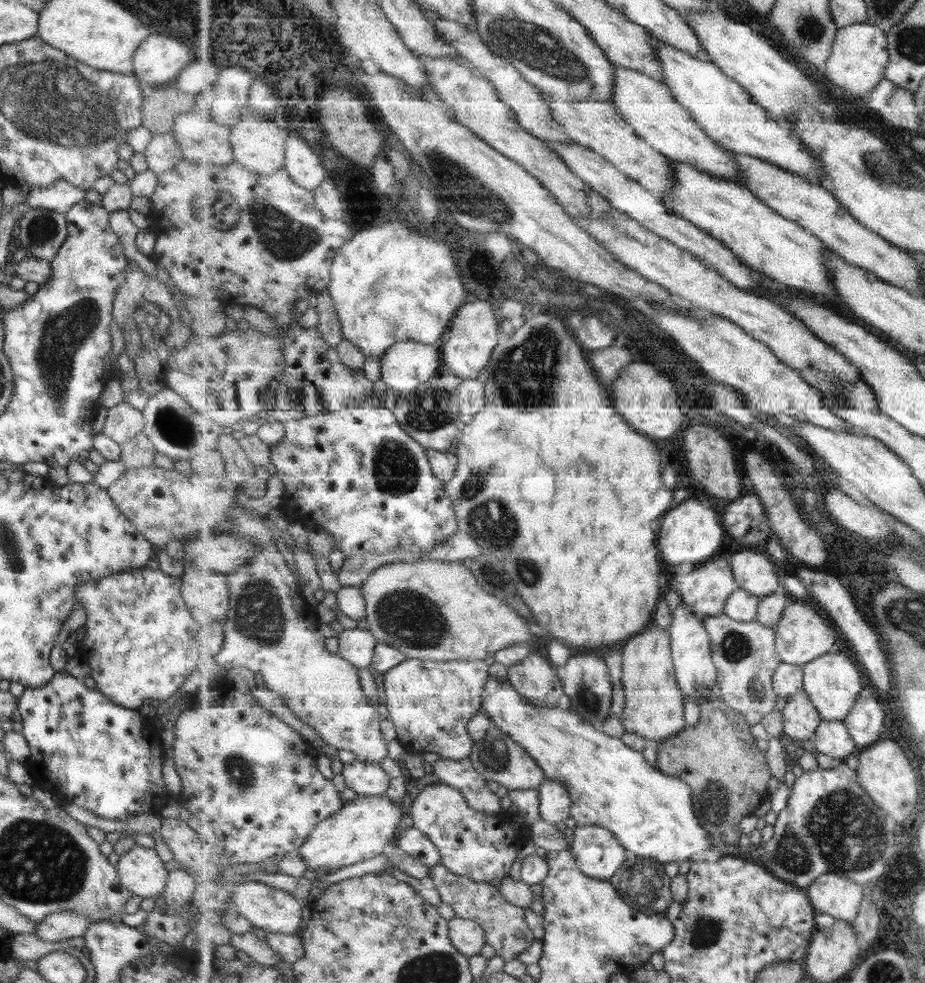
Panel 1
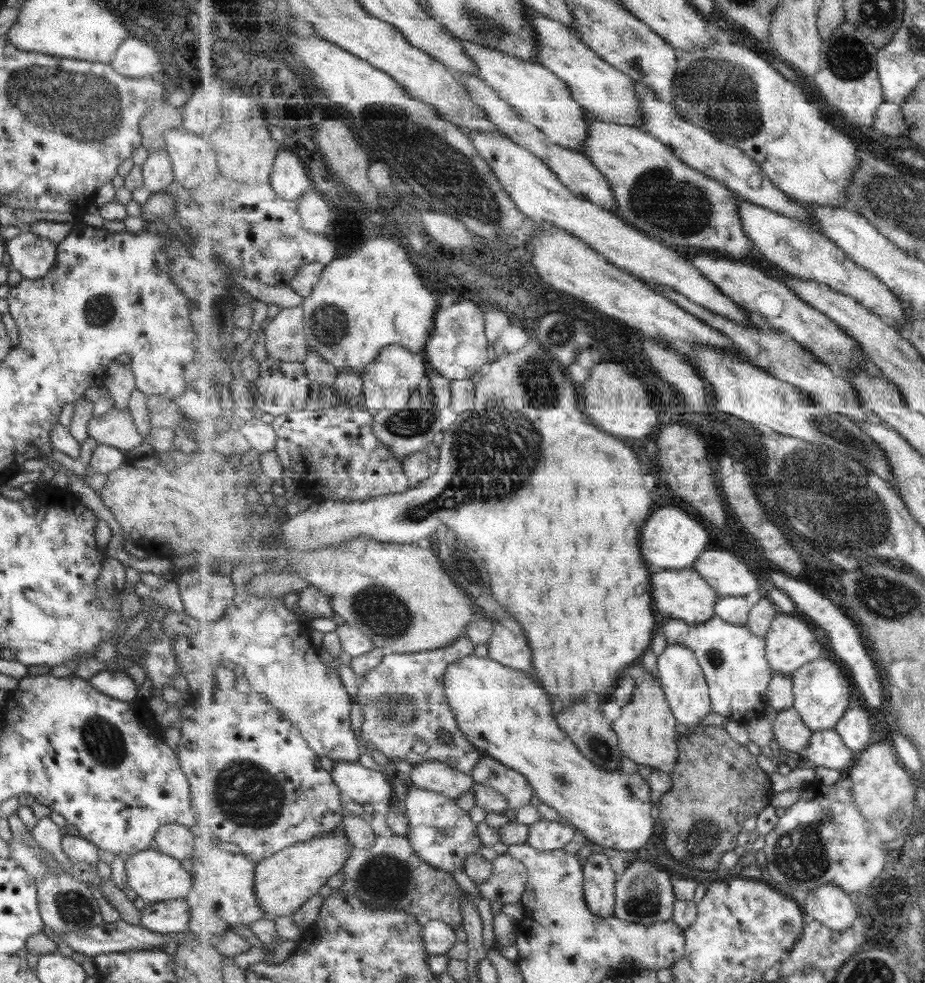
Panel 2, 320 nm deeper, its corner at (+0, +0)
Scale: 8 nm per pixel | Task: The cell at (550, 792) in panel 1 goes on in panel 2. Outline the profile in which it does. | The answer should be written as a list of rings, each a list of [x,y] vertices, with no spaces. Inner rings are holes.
[[[542,818],[529,827],[526,843],[537,850],[559,850],[575,838],[575,830],[575,826],[569,823],[563,824]]]

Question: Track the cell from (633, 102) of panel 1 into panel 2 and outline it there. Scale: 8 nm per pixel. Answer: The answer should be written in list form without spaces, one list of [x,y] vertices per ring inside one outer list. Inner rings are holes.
[[[527,9],[526,14],[536,32],[538,62],[567,83],[574,99],[583,106],[589,119],[642,128],[644,120],[640,109],[639,87],[630,75],[611,66],[602,55],[587,46],[571,26],[547,18],[547,15],[533,9]]]

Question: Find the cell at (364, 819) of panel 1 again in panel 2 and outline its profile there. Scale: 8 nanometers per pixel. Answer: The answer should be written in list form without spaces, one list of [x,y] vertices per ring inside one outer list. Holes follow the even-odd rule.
[[[344,828],[341,838],[345,839],[337,839],[337,832],[332,830],[314,840],[302,840],[256,864],[255,892],[267,919],[274,920],[278,916],[291,916],[297,912],[309,898],[313,898],[321,890],[323,884],[327,884],[329,876],[337,874],[343,868],[353,844]]]

